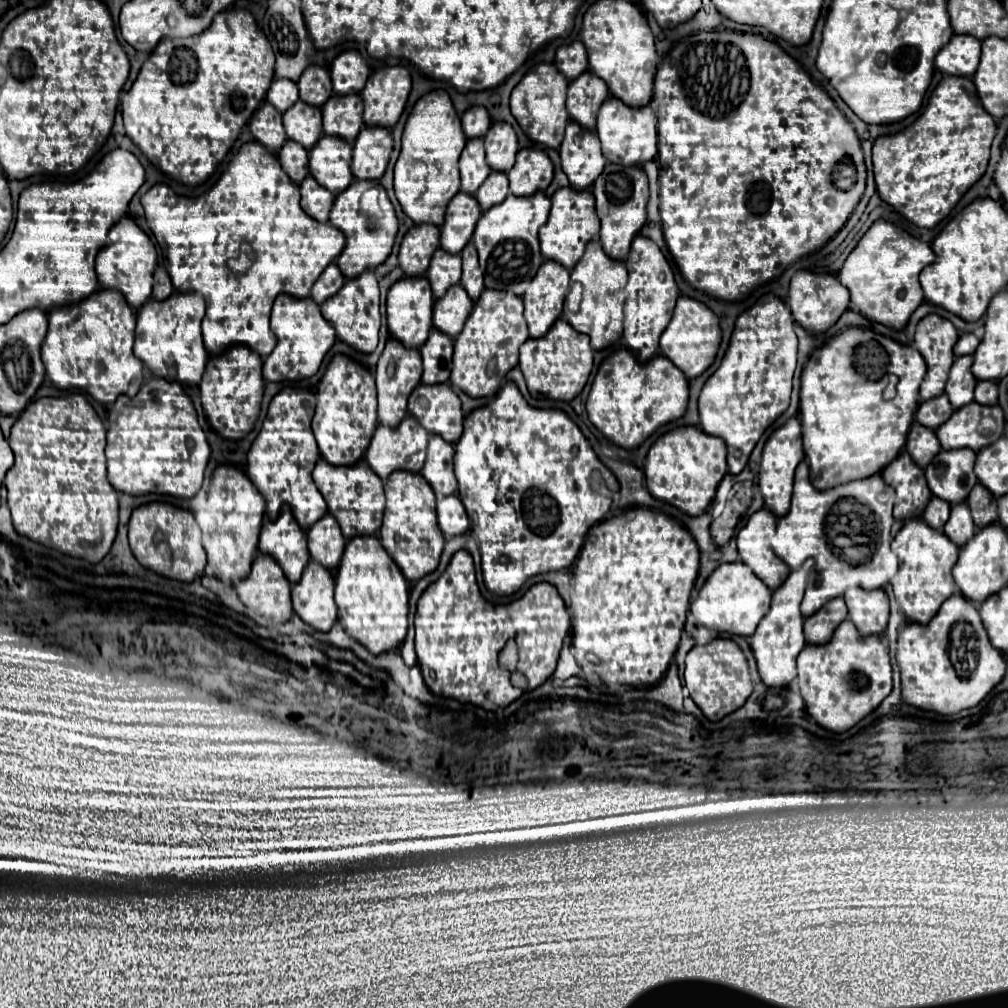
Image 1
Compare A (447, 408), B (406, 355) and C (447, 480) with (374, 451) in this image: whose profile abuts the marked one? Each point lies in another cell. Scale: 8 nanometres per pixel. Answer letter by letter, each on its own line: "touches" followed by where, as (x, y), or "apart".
A: touches (419, 423)
B: touches (392, 427)
C: touches (425, 454)

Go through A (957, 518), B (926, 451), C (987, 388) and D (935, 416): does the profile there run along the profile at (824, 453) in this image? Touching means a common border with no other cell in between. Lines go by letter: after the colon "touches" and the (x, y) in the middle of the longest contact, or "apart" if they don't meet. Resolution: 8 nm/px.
A: apart
B: touches (907, 434)
C: apart
D: touches (916, 410)

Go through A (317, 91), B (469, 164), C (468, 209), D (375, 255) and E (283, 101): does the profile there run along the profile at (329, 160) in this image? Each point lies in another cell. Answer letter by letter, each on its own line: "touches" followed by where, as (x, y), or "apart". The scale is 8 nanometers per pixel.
A: apart
B: apart
C: apart
D: touches (345, 188)
E: apart

